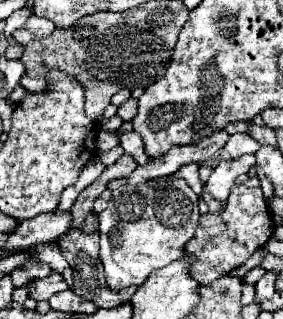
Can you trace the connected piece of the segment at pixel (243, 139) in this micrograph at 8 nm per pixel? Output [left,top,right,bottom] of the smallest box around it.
[224,134,260,158]

